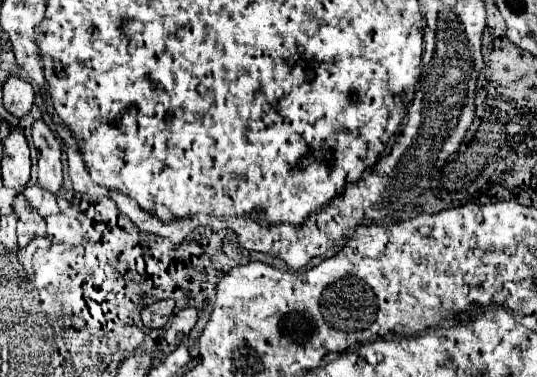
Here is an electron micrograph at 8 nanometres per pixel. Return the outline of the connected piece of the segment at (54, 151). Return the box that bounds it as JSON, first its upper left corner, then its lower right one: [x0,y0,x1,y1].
[32,120,62,192]

